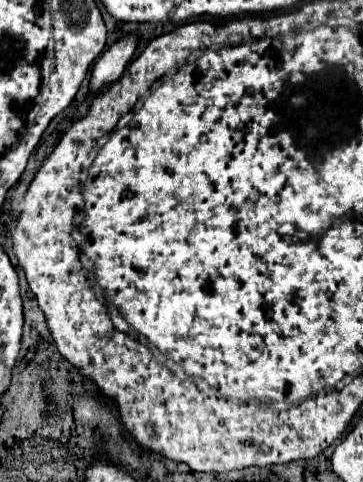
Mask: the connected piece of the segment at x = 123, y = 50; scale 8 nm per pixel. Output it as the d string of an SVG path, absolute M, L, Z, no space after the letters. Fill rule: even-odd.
M126 35L120 41L116 41L94 65L90 89L102 89L102 87L114 83L116 79L120 79L128 61L132 59L132 55L136 51L136 45L138 45L136 35Z

